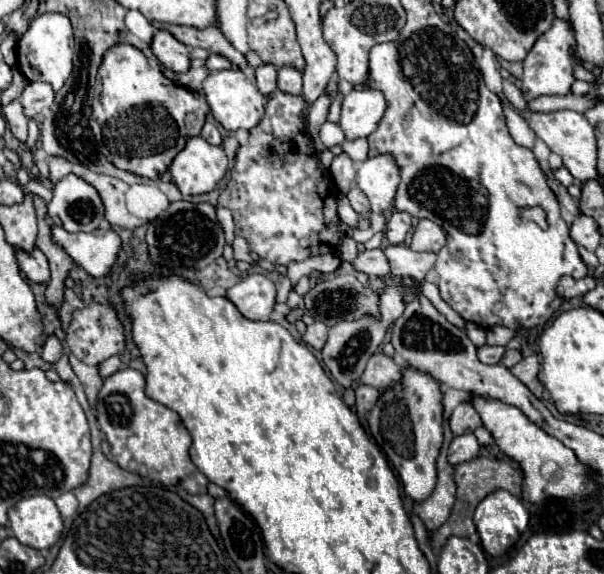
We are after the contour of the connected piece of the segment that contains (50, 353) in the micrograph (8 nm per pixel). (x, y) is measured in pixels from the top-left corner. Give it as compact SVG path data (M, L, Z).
M53 334L47 336L47 342L41 348L41 358L51 364L55 364L61 358L61 342Z

